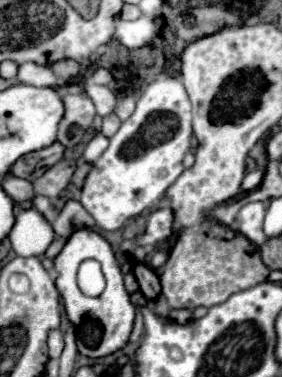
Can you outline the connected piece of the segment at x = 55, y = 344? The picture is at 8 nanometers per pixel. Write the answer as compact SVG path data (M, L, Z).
M58 329L50 331L50 335L48 335L48 347L50 347L50 357L58 359L60 353L62 353L62 349L64 349L64 335L62 335L62 331L58 331Z

